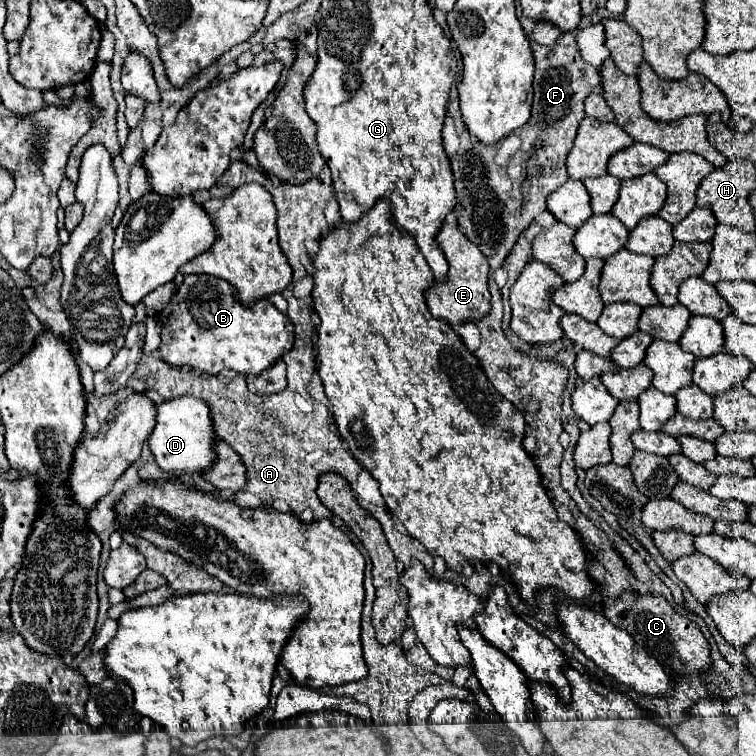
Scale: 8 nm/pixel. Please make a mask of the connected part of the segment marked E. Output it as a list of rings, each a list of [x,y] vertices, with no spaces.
[[[444,224],[436,236],[436,242],[440,244],[450,270],[448,280],[444,284],[434,284],[426,292],[426,302],[430,308],[430,314],[434,318],[446,320],[452,328],[464,322],[478,322],[484,316],[490,314],[490,286],[488,286],[488,260],[482,256],[476,244],[466,240],[458,226]]]

